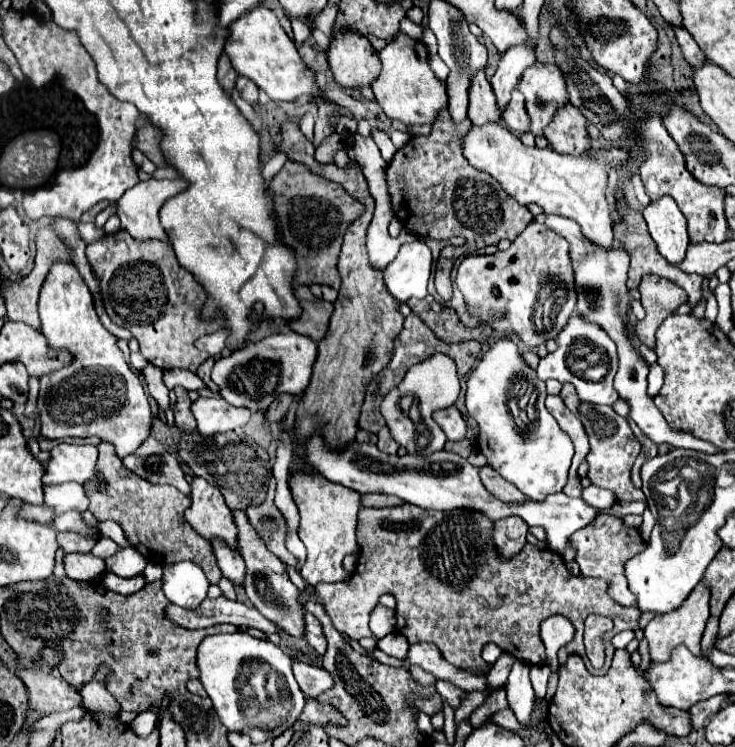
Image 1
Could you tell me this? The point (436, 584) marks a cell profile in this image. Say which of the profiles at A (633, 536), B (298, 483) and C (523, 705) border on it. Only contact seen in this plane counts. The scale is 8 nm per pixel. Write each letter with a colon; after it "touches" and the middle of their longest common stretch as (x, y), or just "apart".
A: touches (607, 589)
B: touches (355, 530)
C: touches (523, 661)

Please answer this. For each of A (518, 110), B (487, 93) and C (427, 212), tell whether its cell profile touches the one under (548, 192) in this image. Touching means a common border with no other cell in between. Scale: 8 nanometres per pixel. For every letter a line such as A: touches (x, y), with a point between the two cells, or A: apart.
A: touches (508, 128)
B: touches (487, 123)
C: touches (487, 173)

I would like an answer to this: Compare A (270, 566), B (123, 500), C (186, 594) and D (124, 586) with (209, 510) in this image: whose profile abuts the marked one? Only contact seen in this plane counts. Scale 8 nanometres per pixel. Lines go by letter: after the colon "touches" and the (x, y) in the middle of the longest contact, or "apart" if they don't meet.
A: touches (235, 528)
B: touches (189, 523)
C: apart
D: apart

